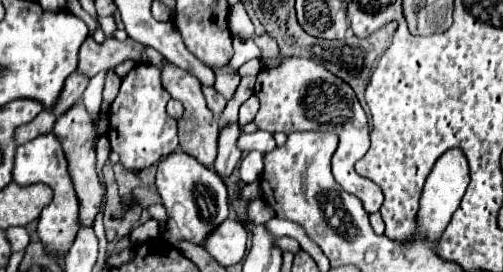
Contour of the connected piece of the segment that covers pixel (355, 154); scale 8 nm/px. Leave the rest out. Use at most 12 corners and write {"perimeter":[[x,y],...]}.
{"perimeter":[[311,59],[263,69],[255,125],[333,131],[343,191],[379,211],[381,187],[353,169],[369,149],[355,91]]}

